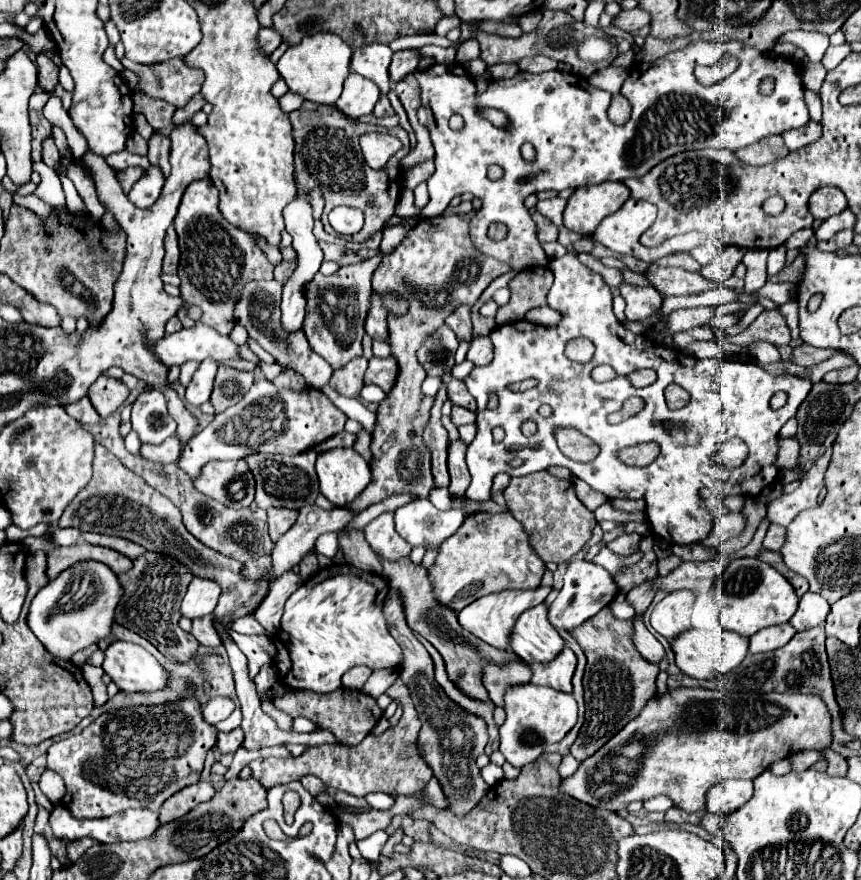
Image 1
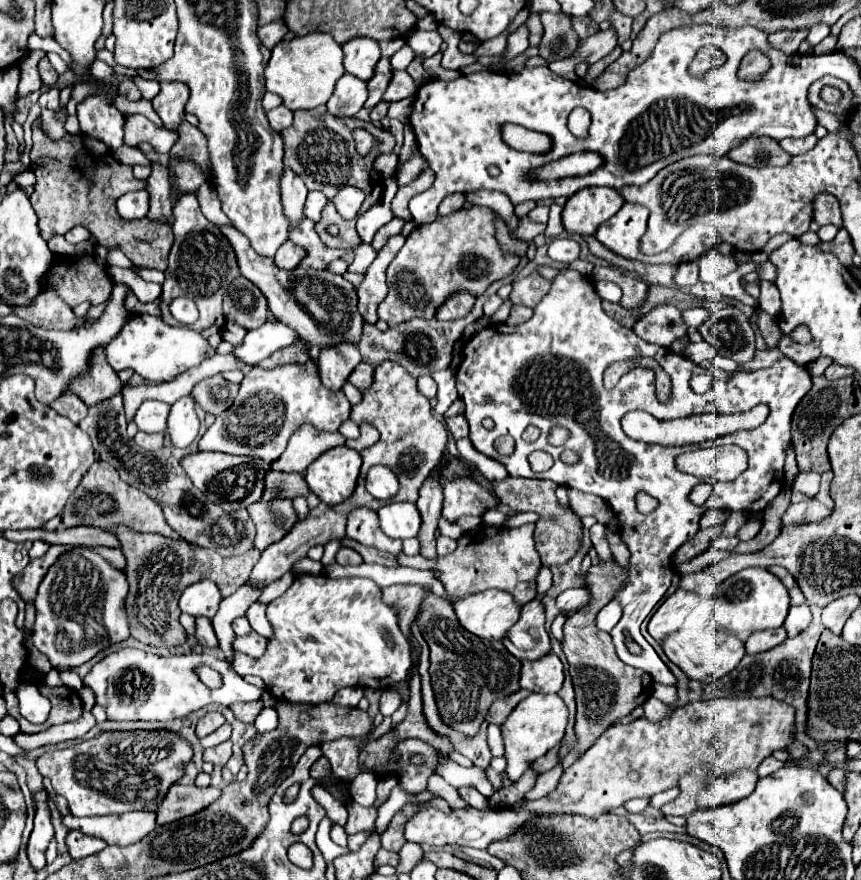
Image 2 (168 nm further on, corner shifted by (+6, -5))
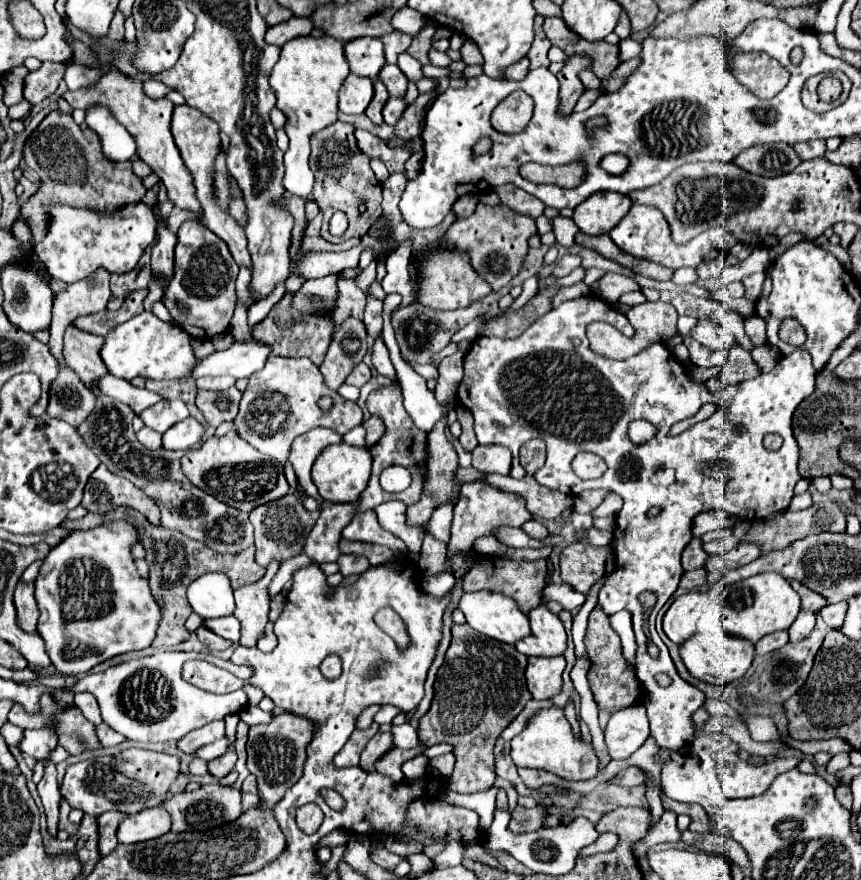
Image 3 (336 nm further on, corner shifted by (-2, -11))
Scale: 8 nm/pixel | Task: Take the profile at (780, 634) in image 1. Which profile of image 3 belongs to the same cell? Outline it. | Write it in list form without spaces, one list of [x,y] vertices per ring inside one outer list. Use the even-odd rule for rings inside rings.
[[[783,630],[783,632],[767,634],[767,636],[763,636],[763,638],[755,644],[755,654],[769,654],[769,652],[773,652],[773,650],[783,648],[787,642],[789,642],[789,636],[787,636],[785,630]]]

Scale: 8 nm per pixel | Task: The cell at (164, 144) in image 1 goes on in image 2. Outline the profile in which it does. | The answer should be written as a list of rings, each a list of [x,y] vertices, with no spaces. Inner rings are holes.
[[[153,164],[153,172],[147,180],[149,192],[149,214],[147,218],[153,222],[169,222],[173,202],[169,200],[169,182],[167,182],[167,168]]]

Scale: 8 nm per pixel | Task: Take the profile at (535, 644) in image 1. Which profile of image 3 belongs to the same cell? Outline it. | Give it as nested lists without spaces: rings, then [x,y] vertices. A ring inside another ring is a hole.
[[[545,606],[529,612],[531,634],[521,638],[515,648],[525,656],[559,656],[567,648],[567,634],[557,618]]]

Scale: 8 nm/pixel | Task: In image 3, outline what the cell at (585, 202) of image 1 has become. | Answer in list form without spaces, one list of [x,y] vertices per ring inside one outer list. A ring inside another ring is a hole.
[[[597,192],[581,202],[573,212],[573,222],[587,236],[607,234],[615,228],[621,218],[629,212],[631,200],[625,194],[613,192]]]

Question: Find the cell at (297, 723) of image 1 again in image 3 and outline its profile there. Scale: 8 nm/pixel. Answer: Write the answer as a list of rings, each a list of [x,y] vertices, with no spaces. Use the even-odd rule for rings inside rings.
[[[247,706],[247,708],[239,714],[239,718],[241,718],[245,724],[249,724],[249,726],[267,724],[267,720],[273,718],[273,712],[263,712],[263,710],[259,710],[257,706]]]

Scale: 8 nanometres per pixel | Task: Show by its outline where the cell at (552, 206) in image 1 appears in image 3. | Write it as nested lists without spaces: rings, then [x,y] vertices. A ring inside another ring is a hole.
[[[557,216],[553,220],[553,234],[557,238],[557,242],[561,246],[571,246],[575,242],[575,234],[579,232],[579,228],[573,224],[571,218],[565,218],[565,216]]]

